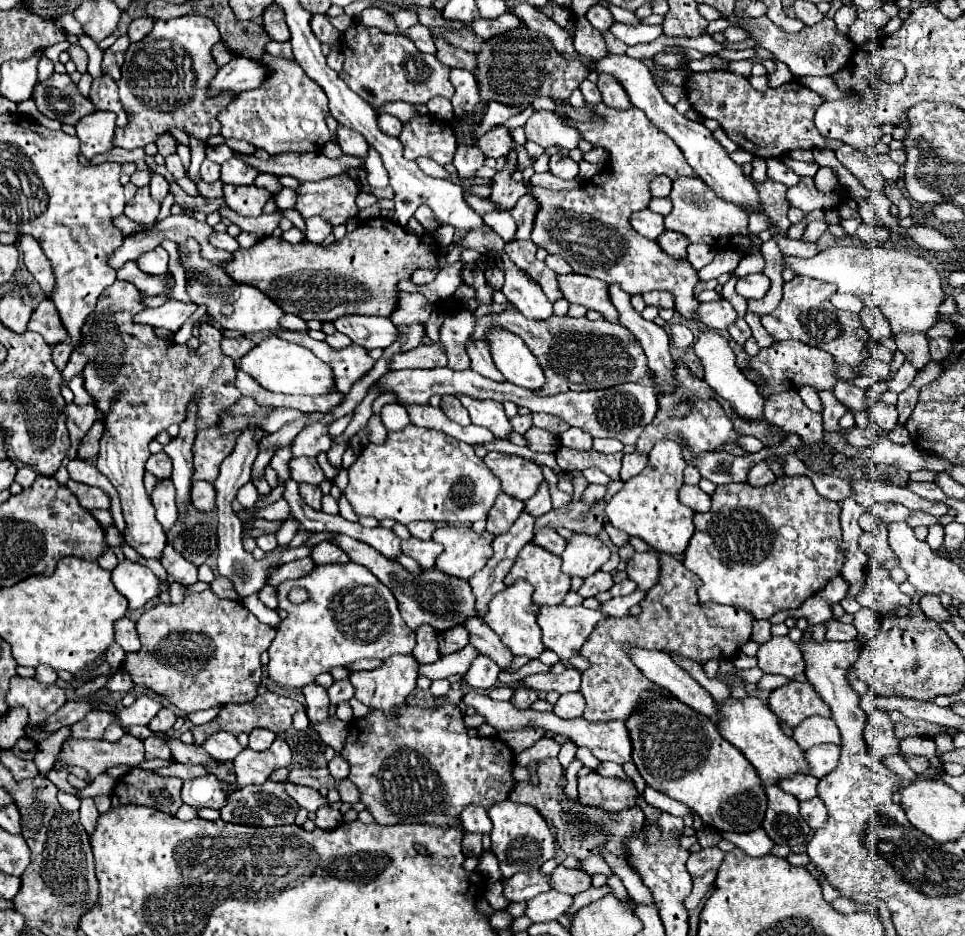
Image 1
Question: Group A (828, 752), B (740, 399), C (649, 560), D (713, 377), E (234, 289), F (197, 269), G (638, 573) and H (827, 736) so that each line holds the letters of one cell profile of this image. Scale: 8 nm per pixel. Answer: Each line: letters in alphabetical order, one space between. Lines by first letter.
A
B D
C G
E F
H

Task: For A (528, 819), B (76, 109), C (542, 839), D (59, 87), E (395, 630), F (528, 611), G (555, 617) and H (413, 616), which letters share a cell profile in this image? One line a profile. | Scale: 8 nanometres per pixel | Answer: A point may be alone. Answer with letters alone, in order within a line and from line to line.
A C
B D
E
F
G
H

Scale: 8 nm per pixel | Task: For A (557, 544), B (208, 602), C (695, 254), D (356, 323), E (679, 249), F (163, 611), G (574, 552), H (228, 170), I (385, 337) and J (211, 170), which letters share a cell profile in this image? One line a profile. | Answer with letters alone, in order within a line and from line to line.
A
B F
C
D I
E
G
H
J

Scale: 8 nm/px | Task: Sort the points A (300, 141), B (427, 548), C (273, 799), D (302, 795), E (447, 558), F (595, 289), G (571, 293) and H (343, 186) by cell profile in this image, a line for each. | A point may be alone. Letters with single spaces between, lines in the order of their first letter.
A
B
C
D
E
F G
H

